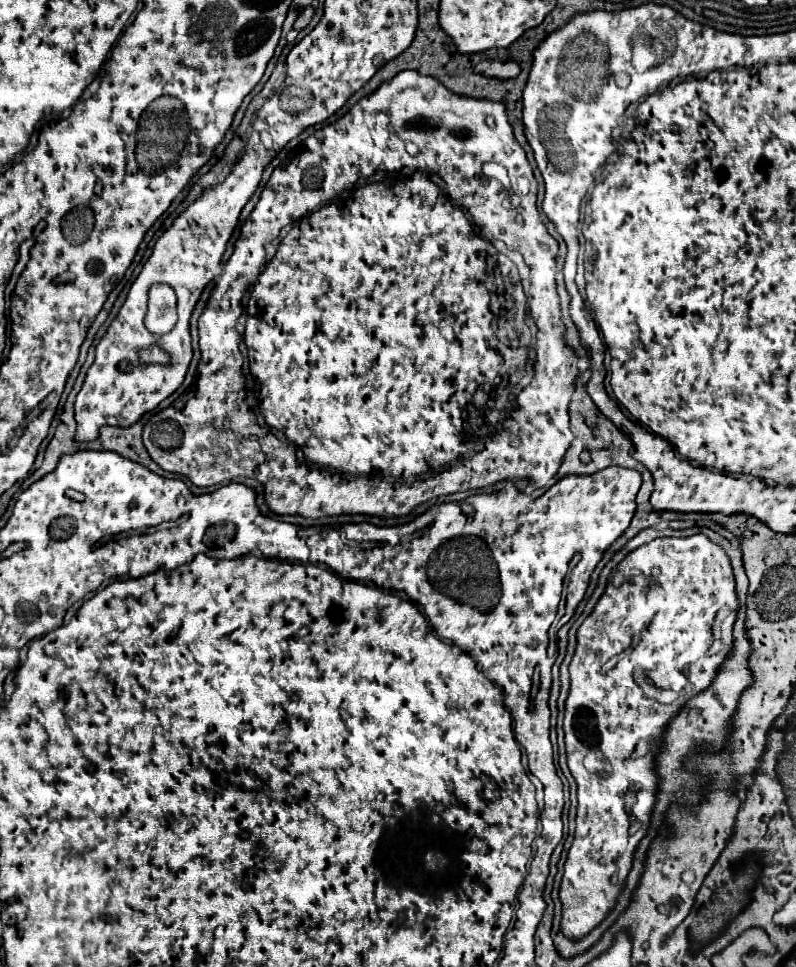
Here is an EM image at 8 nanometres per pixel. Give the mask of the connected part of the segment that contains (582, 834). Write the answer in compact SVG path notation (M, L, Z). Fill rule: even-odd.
M694 534L694 536L688 536L688 538L656 538L656 540L652 540L652 542L648 542L648 544L644 544L644 546L640 546L640 548L636 548L636 550L632 550L632 552L630 552L630 554L628 554L628 556L626 556L626 558L624 558L624 560L622 560L622 562L620 562L620 564L618 564L618 566L616 566L616 568L614 568L614 570L612 570L612 574L610 574L610 578L608 578L608 586L606 586L606 590L604 590L604 594L602 594L602 598L600 598L600 600L598 600L598 604L596 604L596 606L594 606L594 610L592 610L592 614L590 614L590 616L588 616L588 618L586 618L586 620L584 620L584 622L582 622L582 626L580 626L580 628L578 628L578 632L576 632L576 638L578 638L578 644L576 644L576 652L574 652L574 658L572 658L572 662L570 662L570 668L568 668L568 670L570 670L570 694L568 694L568 698L566 698L566 712L564 712L564 734L566 734L566 754L568 754L568 768L570 768L570 772L572 772L572 776L574 776L574 780L576 780L576 784L578 784L578 816L576 816L576 836L574 836L574 842L572 842L572 848L570 848L570 852L568 852L568 860L566 860L566 864L564 864L564 876L562 876L562 884L560 884L560 900L562 900L562 904L564 904L564 910L562 910L562 932L564 932L564 934L566 934L566 936L568 936L568 938L572 938L572 940L578 940L578 938L582 938L582 936L584 936L584 934L588 934L588 932L590 932L590 930L592 930L592 928L596 928L596 926L598 926L598 924L600 924L600 922L602 922L602 920L604 920L604 916L606 916L606 914L608 914L608 910L610 910L610 908L612 908L612 906L614 906L614 904L616 904L616 898L618 898L618 894L620 894L620 890L622 890L622 886L624 886L624 880L626 880L626 876L628 876L628 870L630 870L630 866L632 866L632 854L634 854L634 850L636 850L636 846L638 846L638 842L640 842L640 840L642 840L642 836L644 836L644 834L646 834L646 830L648 830L648 820L650 820L650 814L652 814L652 808L654 808L654 792L656 792L656 784L658 784L658 780L656 780L656 774L654 774L654 756L656 756L656 752L658 752L658 746L660 746L660 734L662 734L662 730L664 730L664 726L666 726L666 724L668 724L668 720L670 720L670 718L672 718L672 716L674 716L674 714L676 714L676 712L678 712L678 710L680 710L680 708L678 708L678 706L666 706L666 704L660 704L660 702L658 702L658 700L654 700L654 698L648 698L648 696L646 696L646 694L644 694L644 692L642 692L642 686L640 686L640 684L638 684L638 682L636 682L636 668L644 668L644 670L650 670L650 672L648 672L648 676L650 676L650 682L652 682L652 684L658 684L658 686L664 686L664 688L668 688L668 690L672 690L672 692L676 692L676 694L678 694L678 702L680 702L680 706L682 706L682 702L686 702L686 700L688 700L688 698L690 698L690 696L694 696L694 694L698 694L698 692L700 692L700 690L704 690L704 688L706 688L706 686L708 686L708 684L710 684L710 682L712 682L712 678L714 678L714 674L716 674L716 668L718 668L718 666L720 666L720 662L722 662L722 658L724 658L724 656L726 656L726 654L724 654L724 652L716 652L716 654L706 654L706 652L708 652L708 648L710 648L710 644L712 644L712 632L710 632L710 624L712 624L712 622L714 622L714 618L716 618L716 616L720 616L720 624L722 624L722 630L724 630L724 632L722 632L722 634L726 634L726 628L730 628L730 630L732 630L732 624L734 624L734 618L736 618L736 608L738 608L738 604L736 604L736 583L735 583L735 578L734 578L734 574L732 574L732 568L730 568L730 560L728 560L728 556L726 556L726 554L724 554L724 550L722 550L722 548L720 548L720 546L716 546L716 544L714 544L714 542L710 542L710 540L708 540L708 538L706 538L706 536L704 536L704 534ZM628 628L630 628L630 636L634 636L634 632L637 632L637 631L639 631L639 630L640 630L640 642L638 642L638 644L636 644L636 646L638 646L638 648L640 648L640 656L638 656L638 652L628 652L628 650L626 650L626 652L622 652L622 650L624 650L624 648L628 648L628 646L630 646L630 644L628 644L628 634L626 634L626 632L628 632ZM620 652L622 652L622 656L620 656L620 658L622 658L622 660L620 660L620 662L618 662L618 660L616 660L616 664L612 664L612 662L610 662L610 666L608 666L608 664L606 664L606 662L608 662L608 660L610 660L610 658L612 658L612 657L614 657L614 656L616 656L616 655L619 655L619 654L620 654ZM590 752L594 752L594 754L596 754L596 756L598 756L598 770L588 770L588 768L586 768L586 766L584 766L584 758L586 758L586 756L588 756L588 754L590 754ZM624 794L626 794L626 796L628 796L628 798L626 798L626 804L624 804L624 800L622 800L622 796L624 796Z

